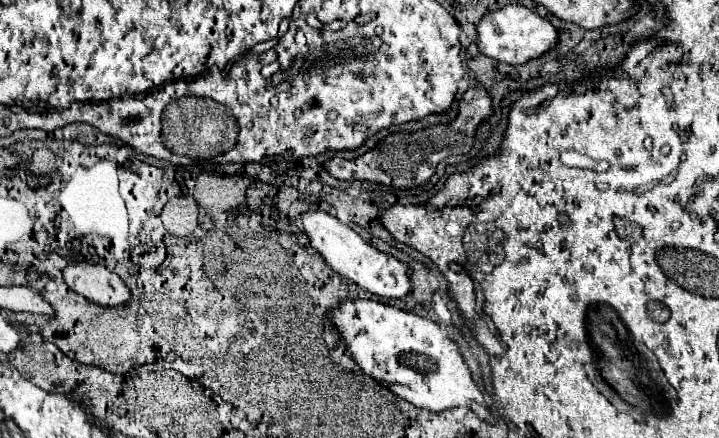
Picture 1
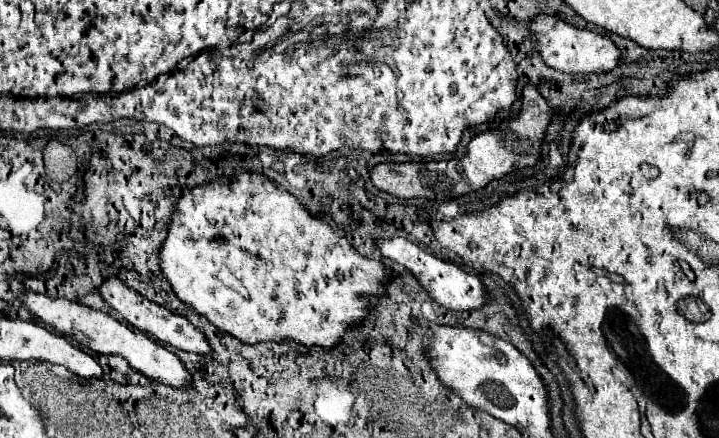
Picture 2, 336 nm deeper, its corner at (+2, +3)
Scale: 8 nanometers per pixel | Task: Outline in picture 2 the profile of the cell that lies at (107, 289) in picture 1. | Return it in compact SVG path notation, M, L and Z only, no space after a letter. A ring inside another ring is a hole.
M110 276L106 278L100 288L98 288L102 300L108 304L108 308L116 310L130 326L134 326L136 330L144 332L144 334L150 334L154 338L158 338L160 342L166 342L174 348L180 348L180 350L186 350L186 352L196 352L196 354L208 354L210 348L208 348L208 342L204 338L204 334L200 330L196 330L184 316L178 316L178 314L172 314L170 310L166 310L164 306L144 298L140 292L128 288L120 278L116 276Z

